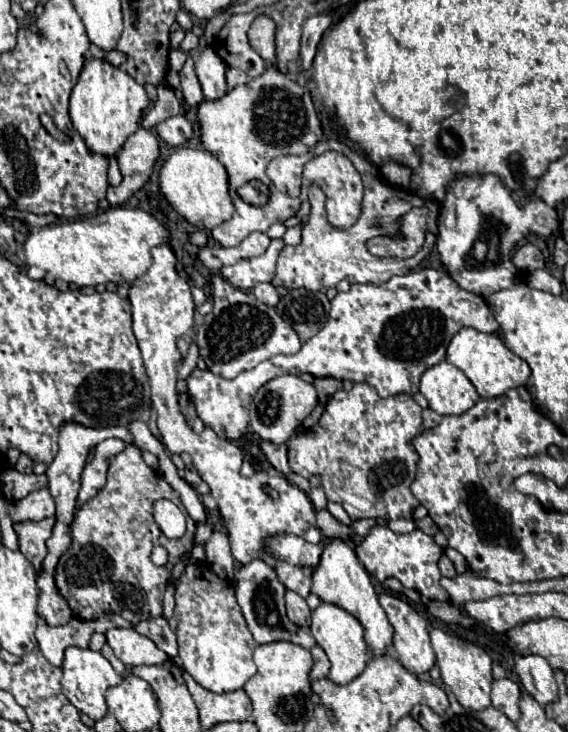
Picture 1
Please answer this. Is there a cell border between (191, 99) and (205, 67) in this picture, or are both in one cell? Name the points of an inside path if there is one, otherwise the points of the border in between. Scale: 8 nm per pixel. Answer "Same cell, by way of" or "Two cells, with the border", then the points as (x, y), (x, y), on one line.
Two cells, with the border (189, 56), (193, 59), (195, 72), (198, 81), (200, 82), (202, 93), (204, 94), (205, 99)

